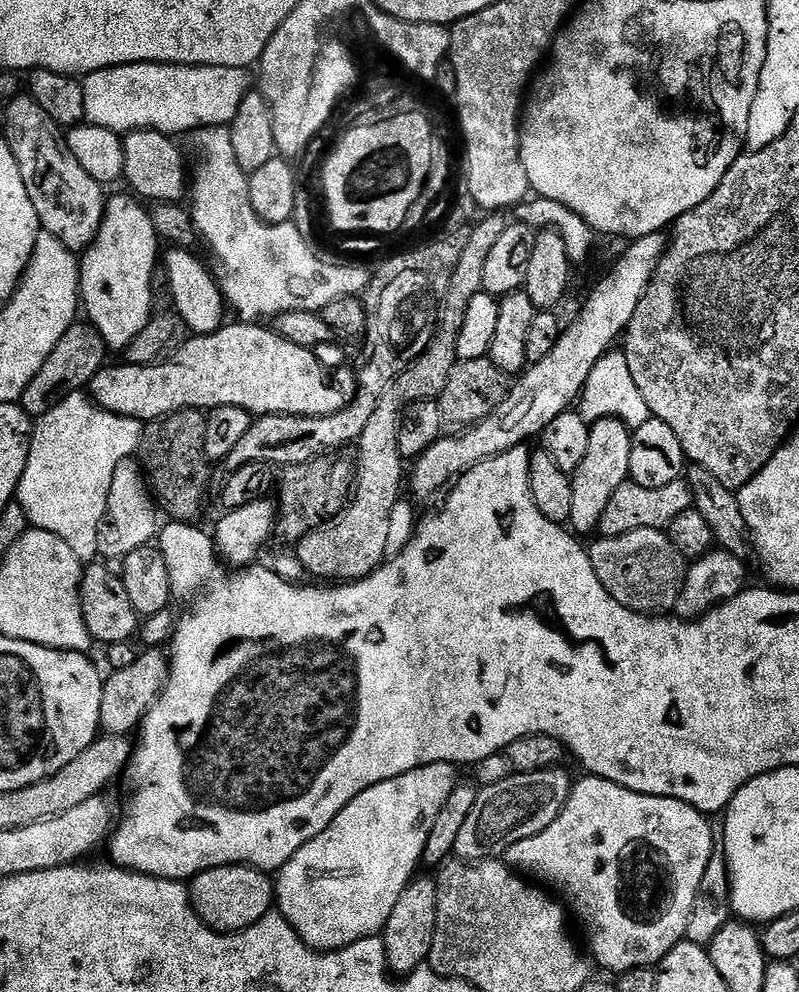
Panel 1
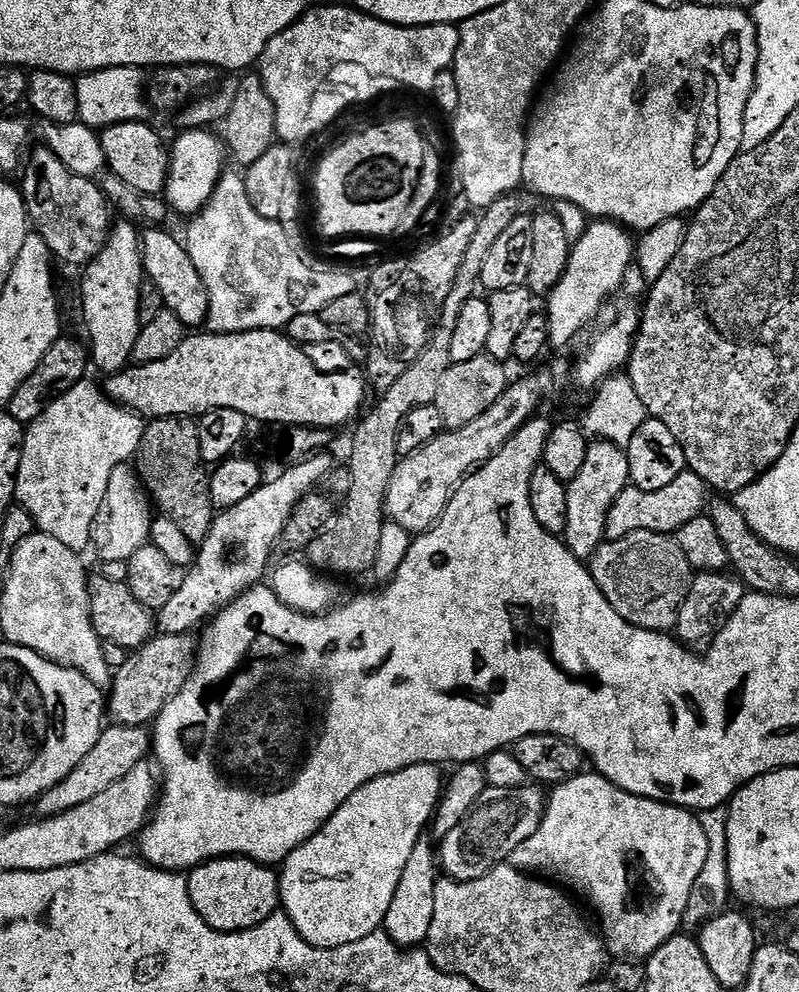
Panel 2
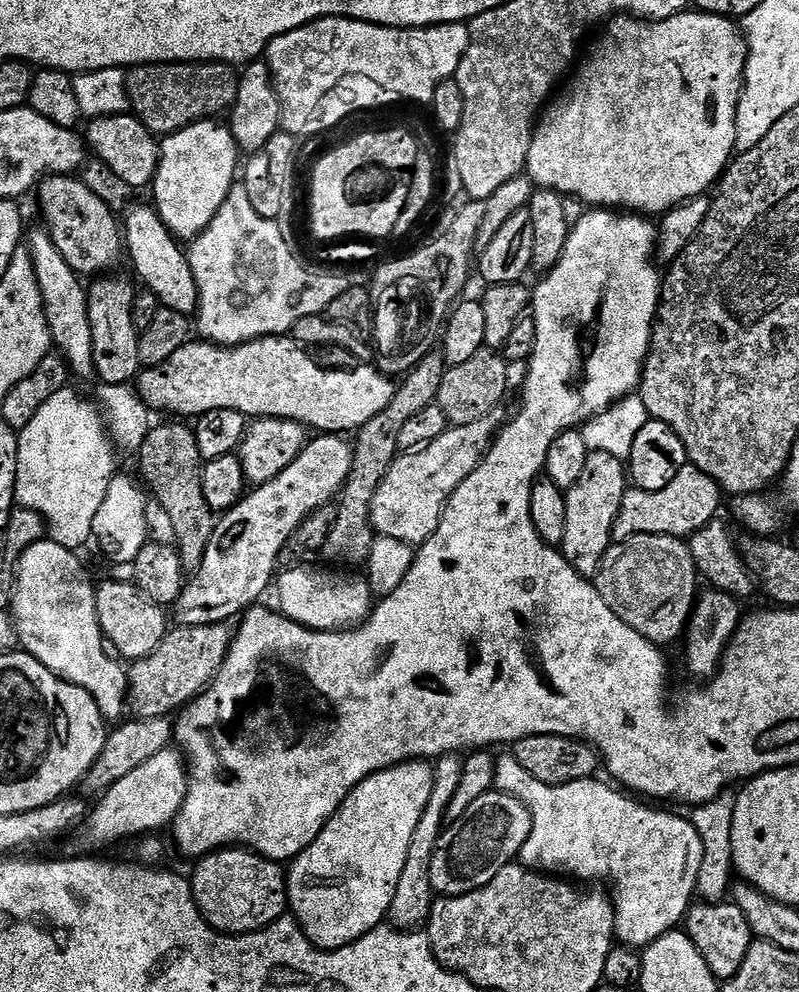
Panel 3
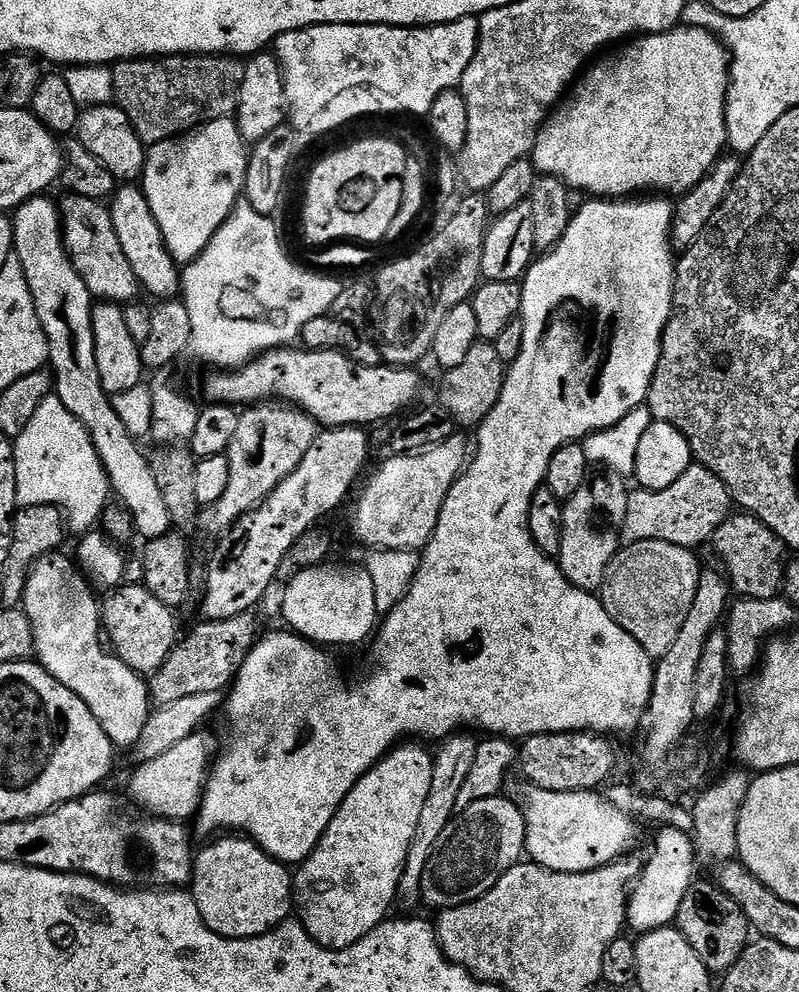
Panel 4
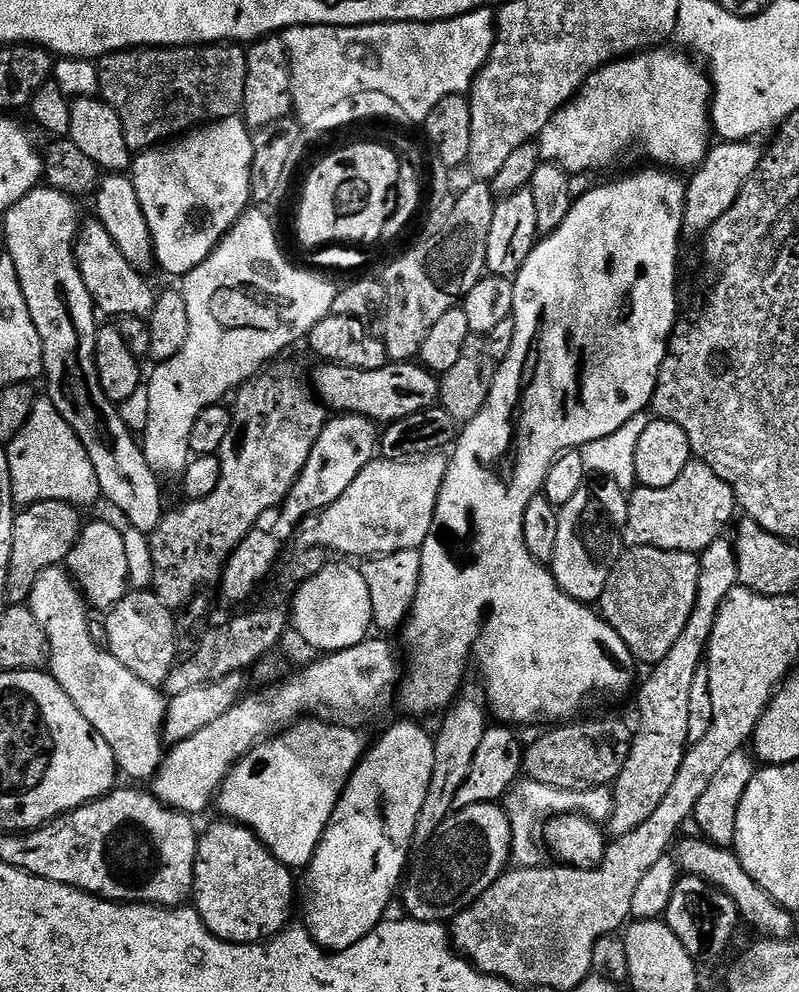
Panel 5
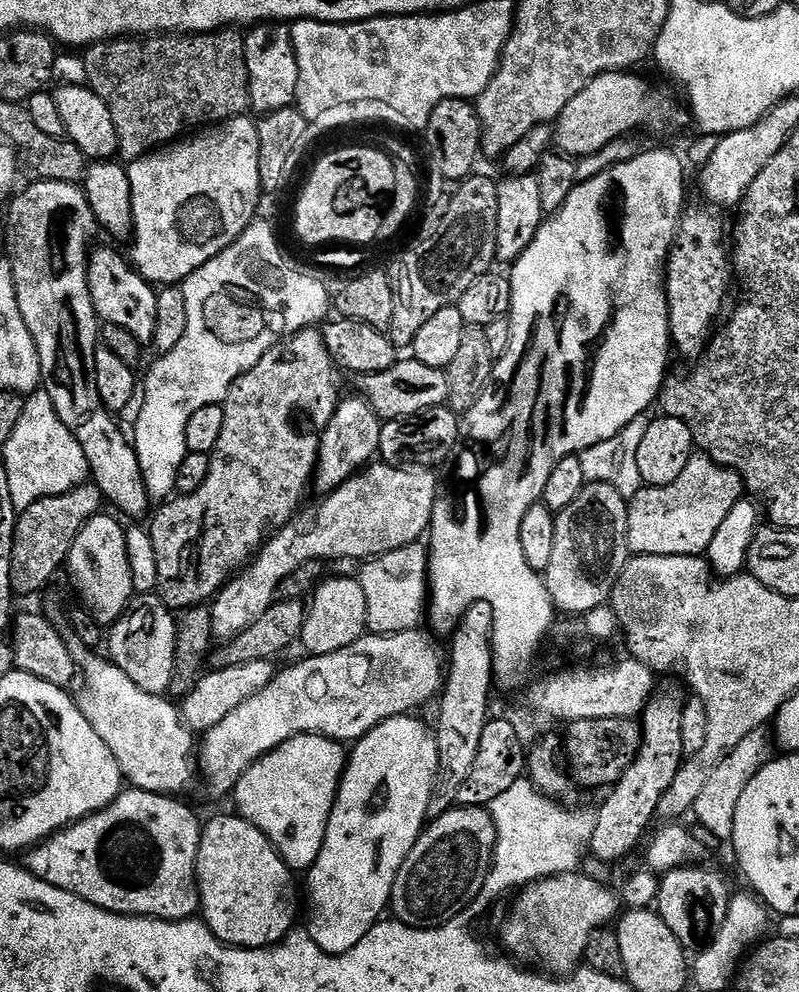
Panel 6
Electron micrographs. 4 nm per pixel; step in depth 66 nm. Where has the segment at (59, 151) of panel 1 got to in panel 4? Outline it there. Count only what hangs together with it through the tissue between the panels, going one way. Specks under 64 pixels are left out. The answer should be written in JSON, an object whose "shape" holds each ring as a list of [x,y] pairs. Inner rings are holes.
{"shape":[[[73,194],[65,197],[58,204],[60,227],[64,230],[64,248],[72,260],[74,270],[78,270],[82,282],[86,282],[90,294],[97,301],[121,306],[135,301],[142,289],[134,270],[130,270],[130,262],[126,262],[126,254],[122,254],[109,205]]]}

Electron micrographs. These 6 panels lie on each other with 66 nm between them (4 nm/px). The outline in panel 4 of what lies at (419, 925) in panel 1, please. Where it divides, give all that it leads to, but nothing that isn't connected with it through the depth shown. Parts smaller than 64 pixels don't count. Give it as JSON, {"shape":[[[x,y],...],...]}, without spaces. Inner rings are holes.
{"shape":[[[453,734],[439,741],[437,748],[440,749],[435,749],[432,758],[434,778],[430,778],[430,794],[426,794],[426,803],[422,806],[418,826],[414,826],[414,838],[410,842],[410,850],[406,854],[406,862],[400,879],[398,900],[401,905],[404,903],[408,908],[421,903],[420,887],[422,886],[422,874],[426,870],[426,862],[430,862],[430,854],[434,850],[438,838],[442,838],[442,830],[446,830],[446,826],[450,826],[450,822],[455,820],[458,815],[454,810],[454,805],[458,794],[462,791],[462,785],[470,774],[478,743],[477,737],[472,736],[475,735]]]}

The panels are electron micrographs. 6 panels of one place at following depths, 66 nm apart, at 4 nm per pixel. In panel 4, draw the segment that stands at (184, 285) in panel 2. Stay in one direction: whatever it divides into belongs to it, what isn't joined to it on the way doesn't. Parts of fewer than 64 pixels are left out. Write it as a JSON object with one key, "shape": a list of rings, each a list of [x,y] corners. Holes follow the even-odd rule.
{"shape":[[[117,187],[110,199],[110,211],[122,254],[126,254],[126,262],[130,262],[130,270],[134,270],[141,289],[157,296],[155,299],[160,302],[177,299],[182,292],[182,272],[174,257],[168,253],[162,230],[150,210],[150,202],[146,202],[144,197],[143,187]]]}

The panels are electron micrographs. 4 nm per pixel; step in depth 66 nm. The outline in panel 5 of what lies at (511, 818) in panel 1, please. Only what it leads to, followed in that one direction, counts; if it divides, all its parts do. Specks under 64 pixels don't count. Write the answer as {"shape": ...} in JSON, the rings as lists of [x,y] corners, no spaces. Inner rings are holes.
{"shape":[[[498,805],[466,806],[453,811],[438,826],[423,849],[424,856],[415,857],[410,875],[402,884],[405,913],[411,919],[423,924],[451,922],[506,871],[512,859],[512,827],[507,811]]]}

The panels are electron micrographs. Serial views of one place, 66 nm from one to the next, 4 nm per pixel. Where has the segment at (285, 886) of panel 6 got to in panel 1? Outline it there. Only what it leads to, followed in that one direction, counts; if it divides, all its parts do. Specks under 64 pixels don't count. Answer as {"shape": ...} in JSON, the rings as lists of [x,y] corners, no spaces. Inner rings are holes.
{"shape":[[[227,864],[221,868],[208,868],[199,872],[190,881],[192,909],[200,915],[200,920],[214,932],[235,934],[254,926],[274,908],[274,884],[258,868],[246,864]]]}

